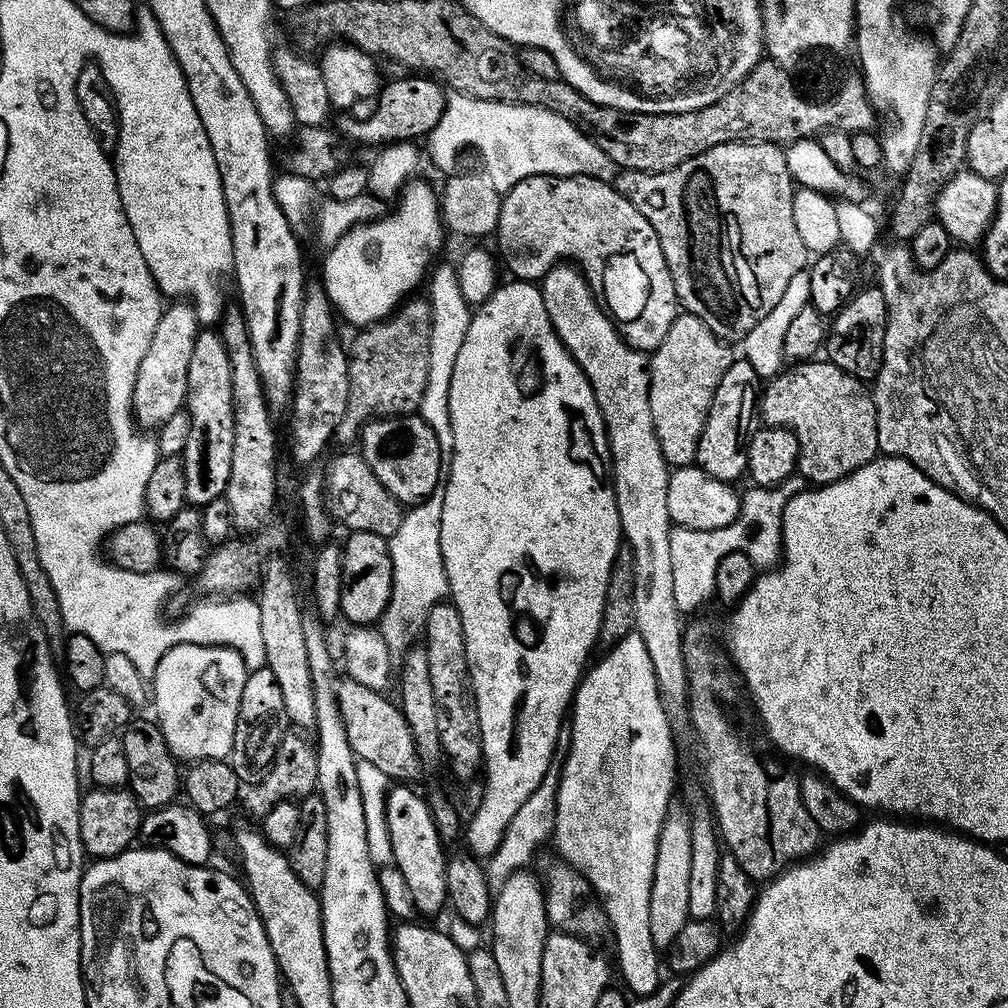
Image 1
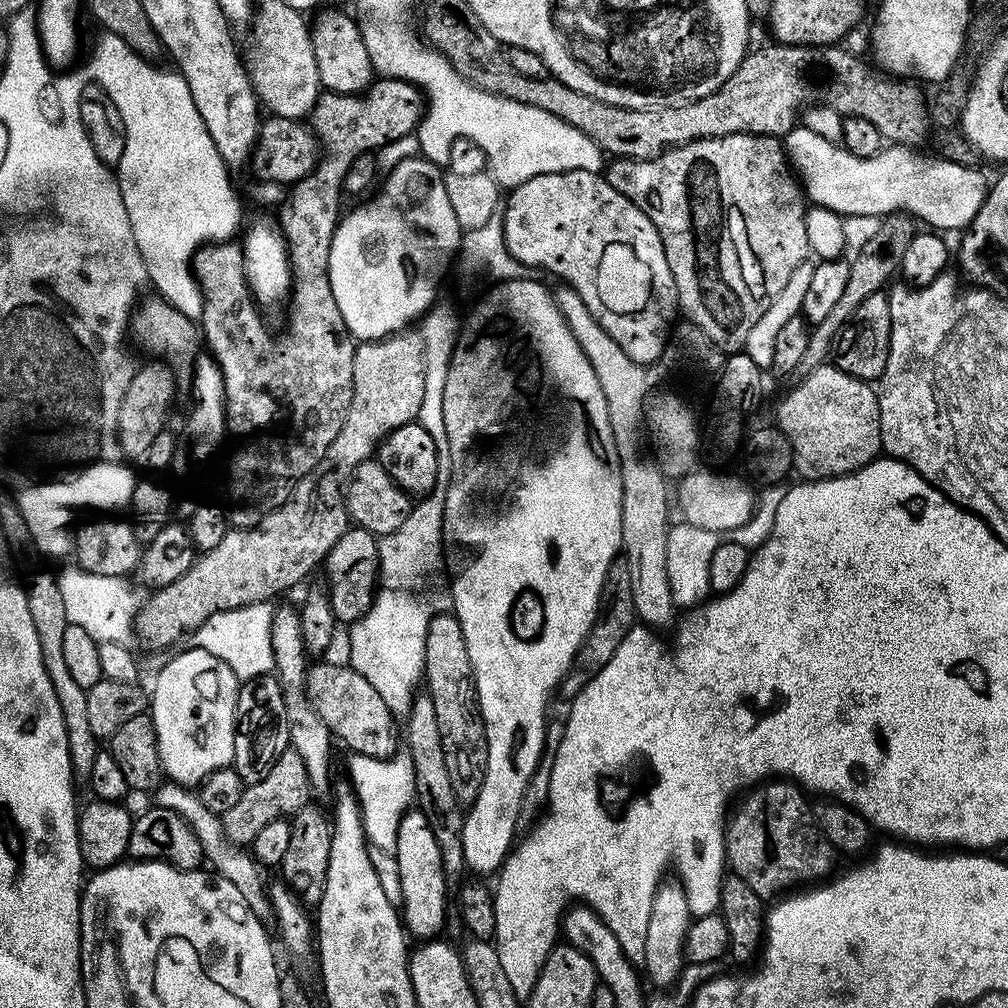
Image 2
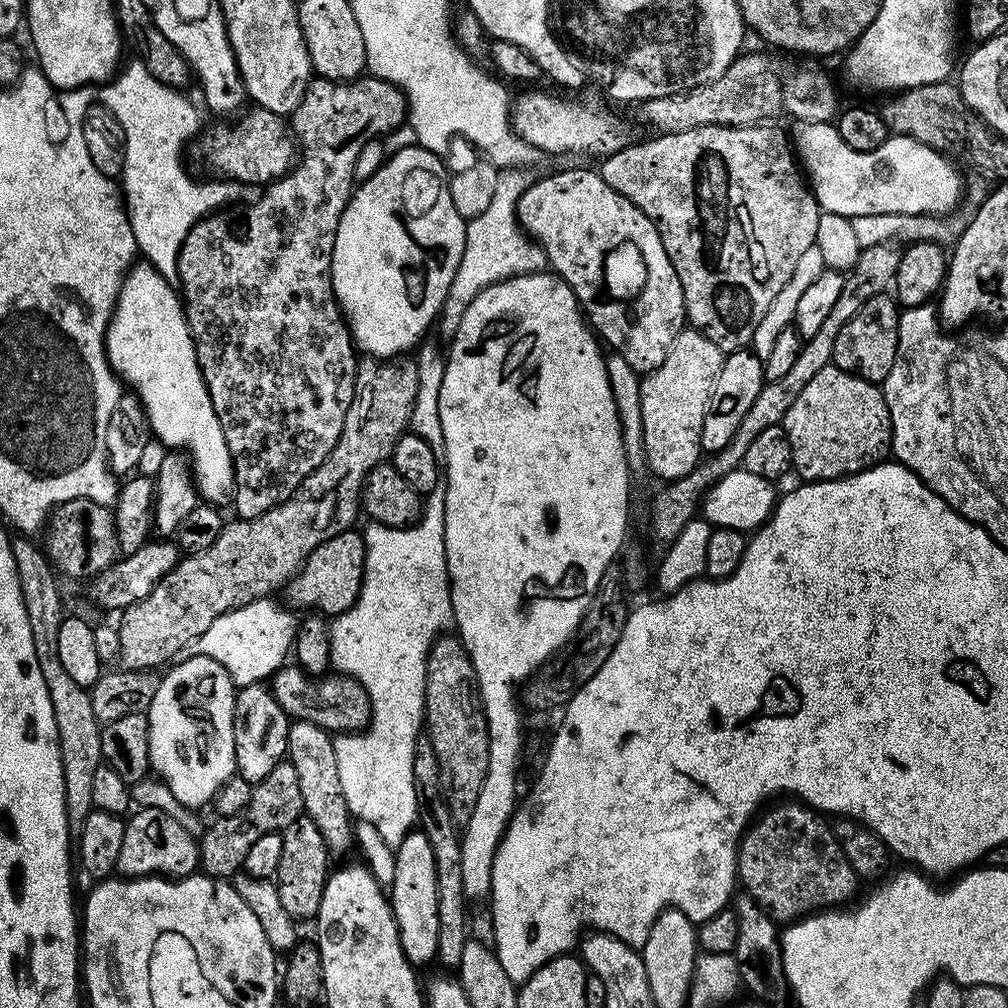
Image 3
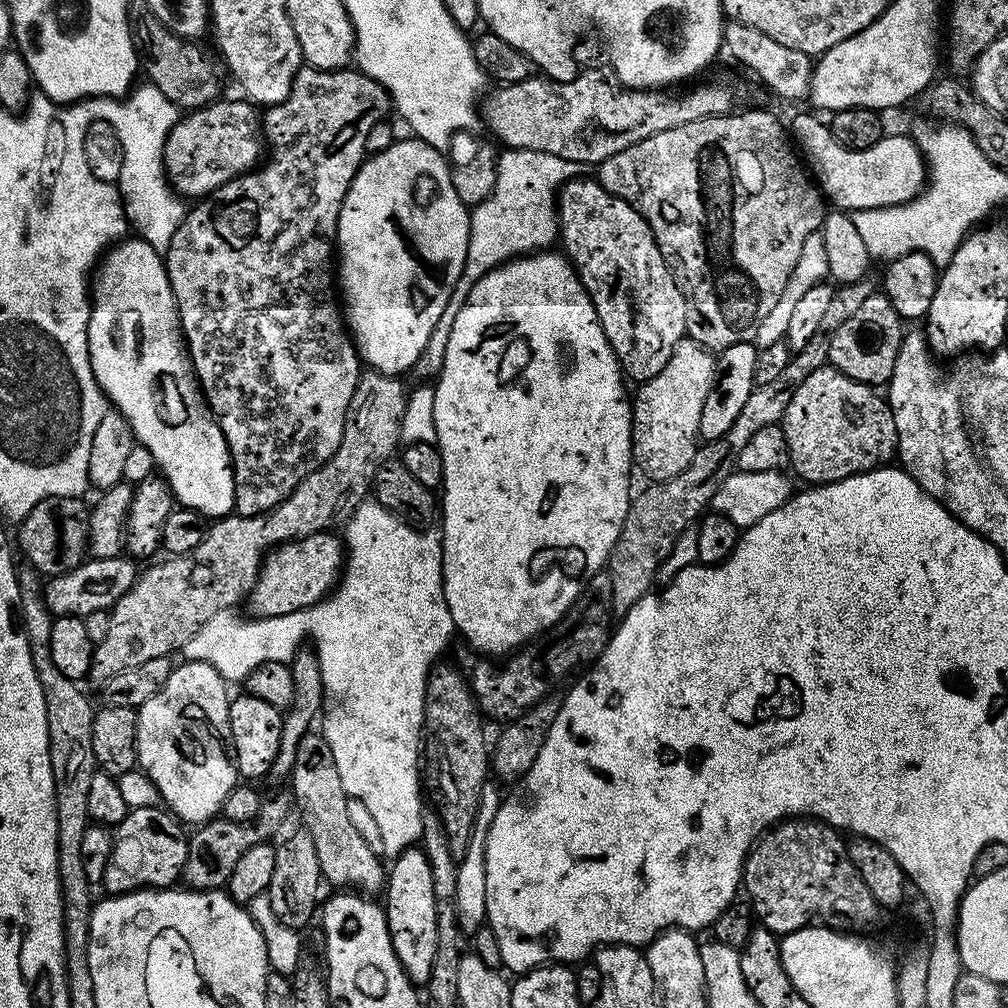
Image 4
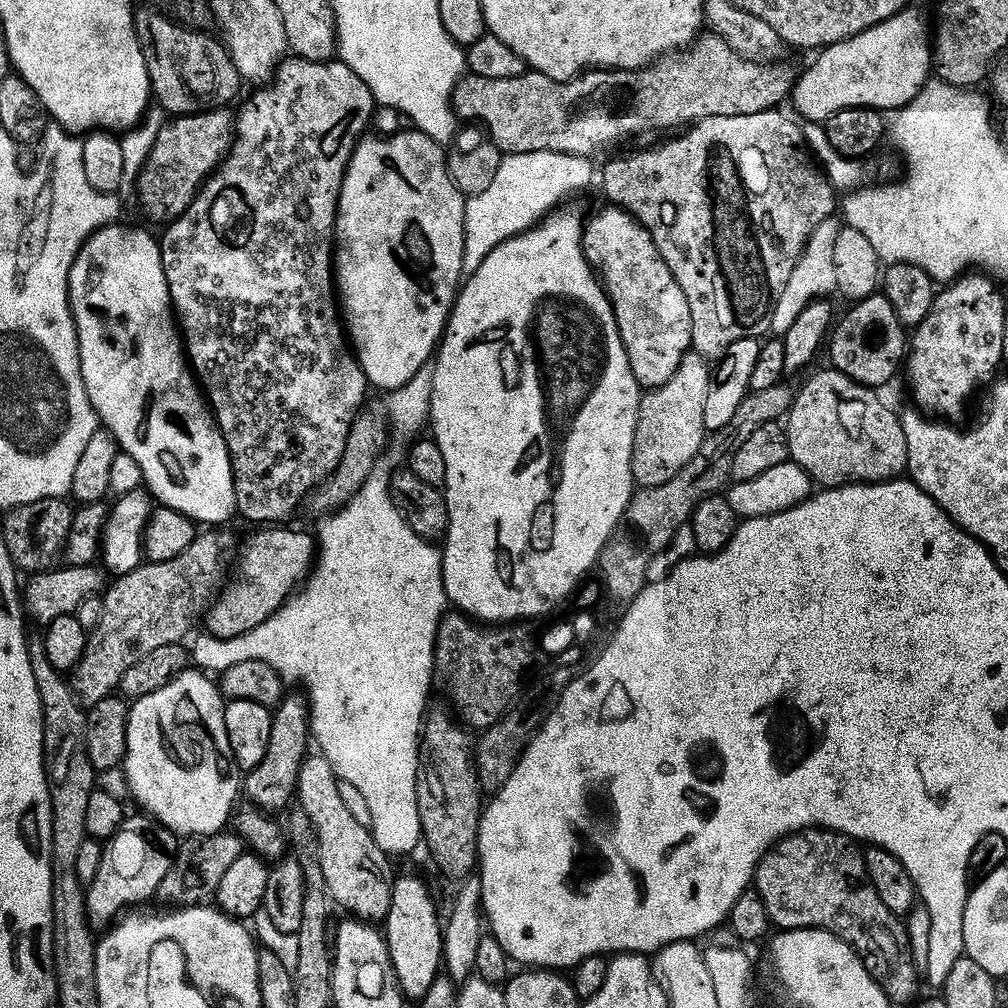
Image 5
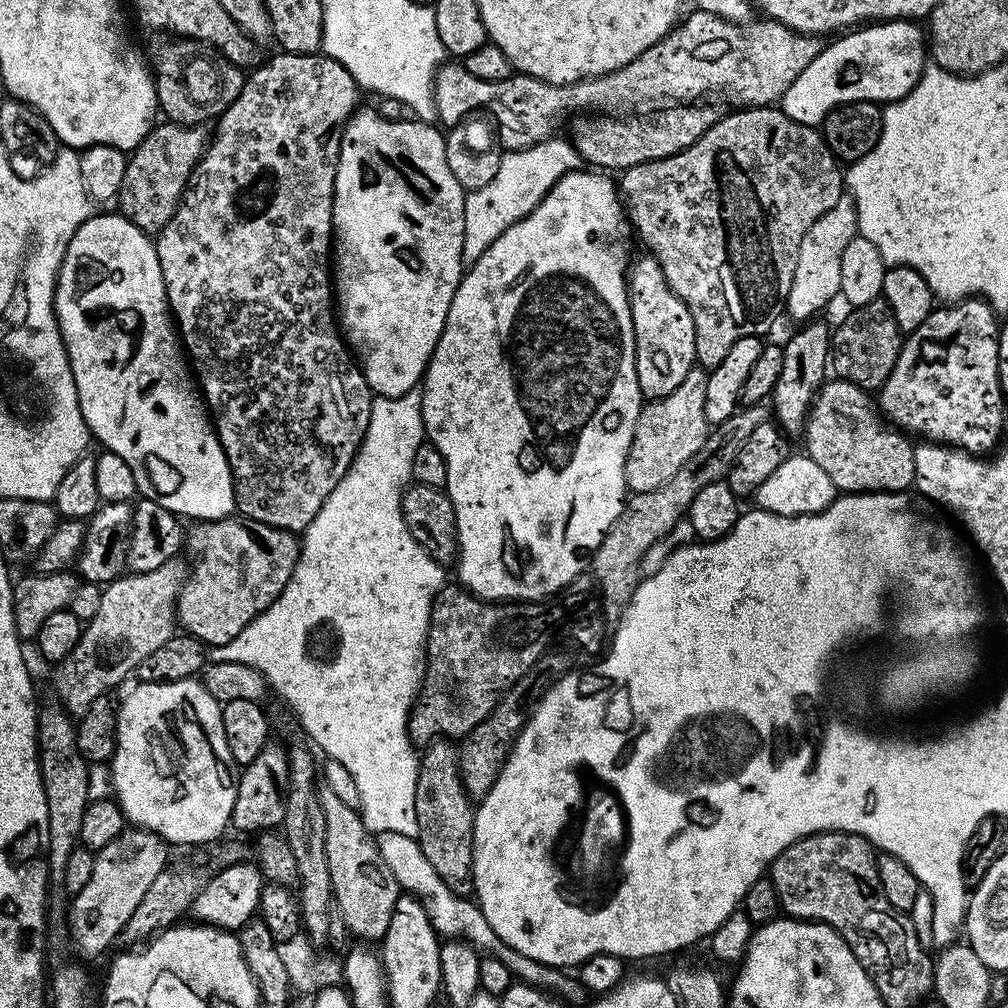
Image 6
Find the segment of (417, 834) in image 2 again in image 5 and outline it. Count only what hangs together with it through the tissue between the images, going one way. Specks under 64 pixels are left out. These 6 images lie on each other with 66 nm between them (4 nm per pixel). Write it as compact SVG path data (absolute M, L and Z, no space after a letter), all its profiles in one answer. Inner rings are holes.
M397 875L392 882L392 905L382 921L388 942L388 953L400 991L409 1001L419 1002L430 990L430 982L442 968L444 937L441 917L436 917L436 904L428 888L414 876Z

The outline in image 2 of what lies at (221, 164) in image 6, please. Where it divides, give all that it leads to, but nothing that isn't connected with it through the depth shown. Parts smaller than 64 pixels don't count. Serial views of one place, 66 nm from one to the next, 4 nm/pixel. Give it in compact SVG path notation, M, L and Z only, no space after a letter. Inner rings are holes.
M380 78L369 87L367 92L357 95L338 94L337 92L321 91L320 97L316 100L316 105L312 107L310 117L310 127L316 134L320 142L320 163L309 176L302 178L298 183L291 185L286 199L278 208L280 220L278 227L284 233L284 243L288 246L288 260L292 263L292 290L290 299L287 301L288 325L284 328L284 333L275 340L268 333L268 328L264 325L261 309L252 298L252 291L248 288L248 279L244 276L244 249L236 242L213 242L205 244L199 248L196 255L192 258L192 270L196 274L196 280L200 283L201 294L204 296L201 316L198 319L198 328L202 333L202 340L208 343L207 351L218 362L222 370L222 382L224 383L224 418L226 421L226 432L236 443L236 449L232 452L232 496L236 499L236 513L233 511L230 516L230 524L233 528L252 528L260 521L263 513L269 512L272 508L277 508L280 504L288 501L288 496L292 493L292 485L304 475L305 472L312 472L318 466L318 462L330 450L330 442L338 438L338 430L342 430L342 422L346 418L346 410L350 410L350 398L352 397L352 387L354 386L354 354L356 344L353 337L348 335L346 322L342 322L342 314L338 311L338 302L334 302L334 290L330 290L330 274L328 273L328 263L330 262L330 242L334 238L334 230L340 221L342 209L340 209L340 196L344 187L343 179L350 164L359 155L364 153L375 153L382 145L398 138L415 133L421 116L424 114L426 101L423 92L410 82L405 80L389 80Z

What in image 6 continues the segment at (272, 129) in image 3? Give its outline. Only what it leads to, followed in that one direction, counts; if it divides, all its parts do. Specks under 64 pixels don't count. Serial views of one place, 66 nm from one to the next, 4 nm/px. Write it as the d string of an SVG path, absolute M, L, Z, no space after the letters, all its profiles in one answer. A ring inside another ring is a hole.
M157 123L145 140L132 149L118 197L119 215L132 222L138 230L149 234L159 234L166 222L170 222L180 201L184 199L188 179L210 143L207 127L163 123Z

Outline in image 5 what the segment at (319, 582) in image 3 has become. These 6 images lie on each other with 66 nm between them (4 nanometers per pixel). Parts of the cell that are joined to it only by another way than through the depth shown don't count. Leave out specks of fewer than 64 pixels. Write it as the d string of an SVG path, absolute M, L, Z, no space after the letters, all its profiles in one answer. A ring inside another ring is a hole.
M260 526L253 536L245 538L232 581L229 584L227 581L219 589L218 595L203 613L207 635L228 640L254 630L254 626L266 622L266 618L274 615L285 600L303 585L314 567L318 544L313 533L311 536L308 532L284 527L288 526Z

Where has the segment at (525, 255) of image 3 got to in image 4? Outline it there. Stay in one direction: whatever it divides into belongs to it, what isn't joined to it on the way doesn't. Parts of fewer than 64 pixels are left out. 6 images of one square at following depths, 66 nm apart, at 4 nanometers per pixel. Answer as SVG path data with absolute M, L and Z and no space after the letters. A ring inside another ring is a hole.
M508 148L499 153L494 190L470 212L470 246L466 250L466 266L462 266L462 274L458 274L458 282L454 282L454 290L430 334L430 342L426 342L426 350L422 350L418 362L412 367L413 377L432 382L440 375L442 362L446 362L446 345L450 343L454 321L470 290L474 290L484 275L517 256L547 249L551 245L548 243L557 239L558 193L565 180L579 177L581 172L581 165L538 150Z

